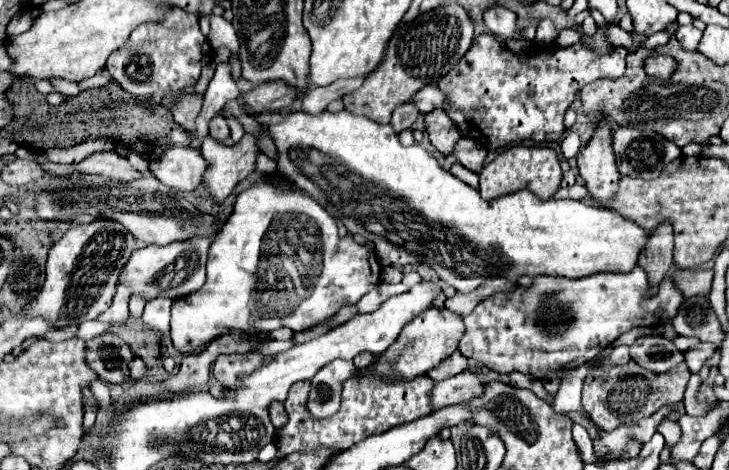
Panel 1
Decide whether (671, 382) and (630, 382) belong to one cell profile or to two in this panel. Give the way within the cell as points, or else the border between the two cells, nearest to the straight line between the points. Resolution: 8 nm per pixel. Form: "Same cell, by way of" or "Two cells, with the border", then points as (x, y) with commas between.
Same cell, by way of (650, 381)

